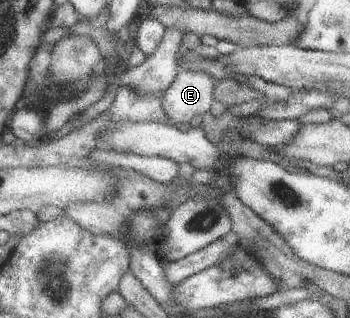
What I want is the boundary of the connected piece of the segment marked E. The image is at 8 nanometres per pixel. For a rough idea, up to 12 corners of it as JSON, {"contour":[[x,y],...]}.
{"contour":[[179,70],[161,96],[166,118],[188,124],[214,102],[216,80]]}

